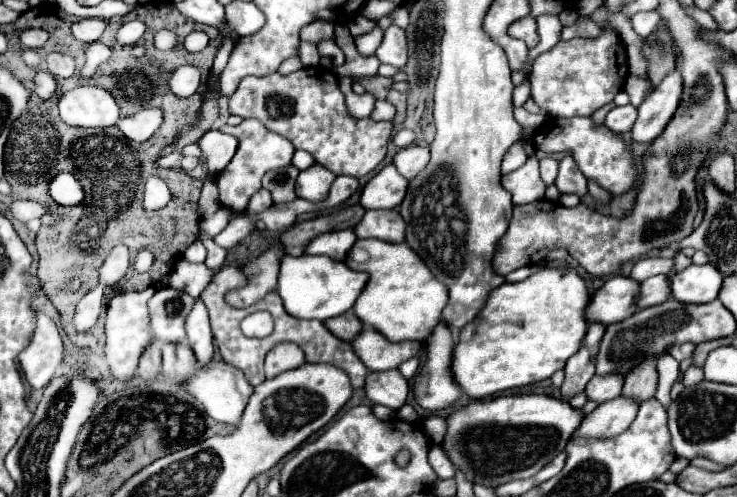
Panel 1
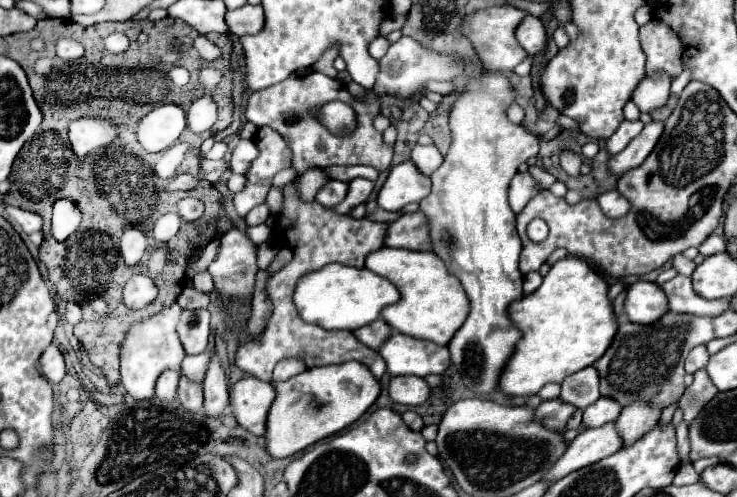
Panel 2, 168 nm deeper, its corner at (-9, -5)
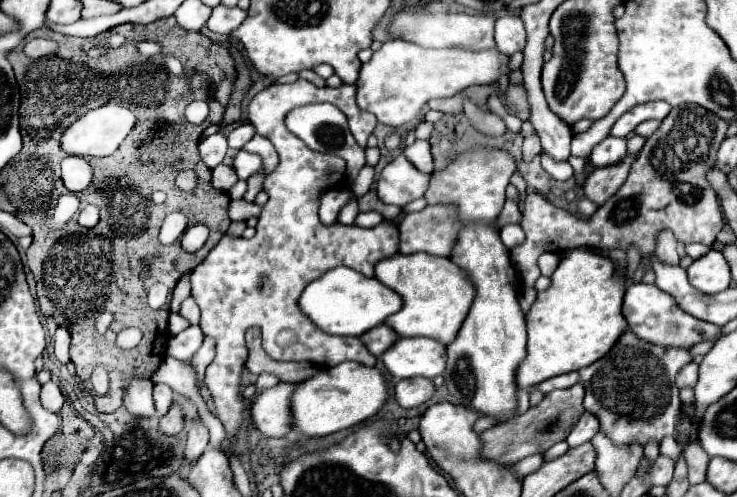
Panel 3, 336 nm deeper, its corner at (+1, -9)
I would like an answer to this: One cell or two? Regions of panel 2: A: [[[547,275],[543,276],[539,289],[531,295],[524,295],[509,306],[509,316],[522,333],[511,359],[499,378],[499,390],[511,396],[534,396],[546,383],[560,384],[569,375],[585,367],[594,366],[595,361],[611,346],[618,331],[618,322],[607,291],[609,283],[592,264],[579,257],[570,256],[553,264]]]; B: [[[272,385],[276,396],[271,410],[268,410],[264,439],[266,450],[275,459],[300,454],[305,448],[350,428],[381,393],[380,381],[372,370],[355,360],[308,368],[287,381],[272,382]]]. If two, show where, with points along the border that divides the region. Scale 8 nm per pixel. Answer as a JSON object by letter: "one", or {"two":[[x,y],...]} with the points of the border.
{"A":"one","B":"one"}

